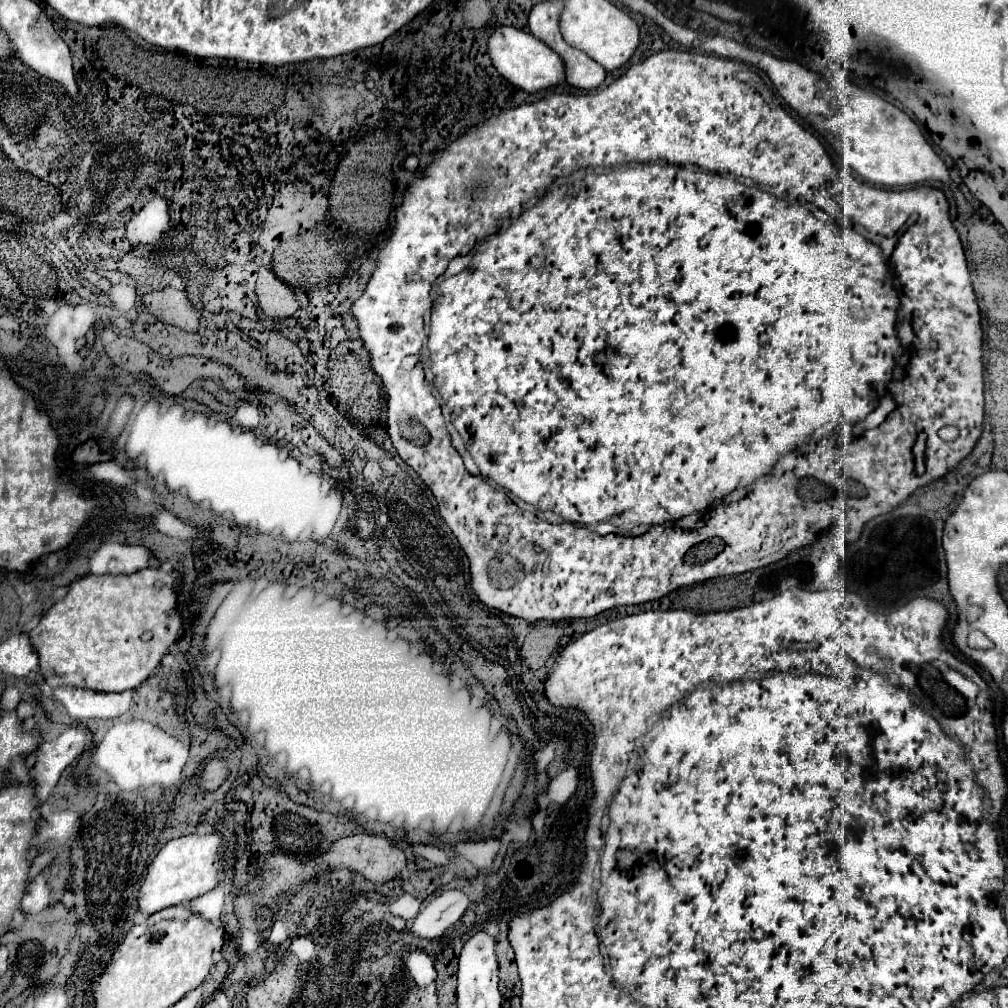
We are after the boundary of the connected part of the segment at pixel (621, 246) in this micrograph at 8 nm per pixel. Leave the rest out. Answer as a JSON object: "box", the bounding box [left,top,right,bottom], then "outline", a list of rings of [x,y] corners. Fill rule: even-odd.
{"box":[351,50,983,622],"outline":[[[663,50],[663,52],[657,52],[657,54],[651,54],[651,56],[649,56],[649,58],[645,58],[645,60],[643,60],[643,62],[639,62],[639,64],[631,64],[631,66],[629,66],[629,70],[627,70],[627,72],[625,72],[625,74],[623,74],[623,76],[619,76],[619,78],[617,78],[617,80],[615,80],[615,82],[613,82],[613,84],[611,84],[611,86],[607,86],[607,88],[605,88],[605,90],[603,90],[603,92],[589,92],[589,94],[581,94],[581,96],[575,96],[575,94],[547,94],[547,96],[543,96],[543,98],[541,98],[541,100],[537,100],[537,102],[531,102],[531,104],[521,104],[521,106],[515,106],[515,108],[509,108],[509,110],[505,110],[505,112],[501,112],[501,114],[499,114],[499,116],[491,116],[491,118],[487,118],[487,120],[481,120],[481,122],[479,122],[479,124],[475,124],[475,126],[473,126],[473,128],[471,128],[471,130],[469,130],[469,132],[465,132],[465,134],[461,134],[461,136],[459,136],[459,138],[457,138],[457,140],[455,140],[455,142],[451,142],[451,144],[447,144],[447,146],[445,146],[445,148],[443,148],[443,150],[437,150],[437,152],[435,152],[435,156],[433,156],[433,160],[431,160],[431,164],[429,164],[429,166],[427,166],[427,168],[425,168],[425,174],[423,174],[423,176],[419,176],[419,178],[415,178],[415,180],[413,180],[413,182],[411,182],[411,184],[409,184],[409,186],[407,186],[407,190],[405,190],[405,194],[403,194],[403,202],[401,202],[401,206],[399,206],[399,210],[397,210],[397,216],[395,216],[395,226],[393,226],[393,230],[391,230],[391,234],[389,234],[389,236],[387,236],[387,240],[385,240],[385,242],[383,242],[383,246],[381,246],[381,248],[379,248],[379,254],[377,254],[377,262],[375,262],[375,270],[373,270],[373,274],[371,274],[371,276],[369,276],[369,282],[367,282],[367,286],[365,286],[365,292],[363,292],[363,294],[361,294],[361,296],[359,296],[359,298],[357,298],[357,300],[355,300],[355,302],[353,302],[353,306],[351,306],[351,312],[353,312],[353,318],[355,318],[355,320],[357,320],[357,328],[359,328],[359,336],[361,336],[361,340],[363,340],[363,346],[365,346],[365,350],[367,350],[367,352],[369,352],[369,358],[371,358],[371,368],[373,368],[373,370],[375,370],[375,372],[377,372],[377,374],[379,374],[379,378],[381,378],[381,382],[383,382],[383,392],[385,392],[385,396],[387,396],[387,434],[389,434],[389,438],[391,438],[391,442],[393,442],[393,446],[395,446],[395,450],[397,450],[397,454],[399,454],[399,456],[401,456],[401,460],[403,460],[403,462],[405,462],[405,464],[407,464],[407,466],[411,466],[411,468],[413,468],[413,470],[415,470],[415,472],[417,472],[417,474],[419,474],[419,478],[421,478],[421,480],[423,480],[423,484],[425,484],[425,486],[427,486],[427,488],[429,488],[429,490],[431,490],[431,492],[433,492],[433,496],[435,496],[435,500],[437,500],[437,504],[439,504],[439,514],[441,514],[441,518],[443,518],[443,520],[445,520],[445,524],[447,524],[447,526],[449,526],[449,528],[451,528],[451,532],[453,532],[453,534],[455,534],[455,536],[457,536],[457,542],[459,542],[459,546],[461,546],[461,548],[463,548],[463,552],[465,552],[465,554],[467,554],[467,558],[469,558],[469,572],[471,572],[471,586],[473,586],[473,592],[475,592],[475,594],[477,594],[477,598],[479,598],[479,602],[483,602],[483,604],[485,604],[485,606],[487,606],[487,608],[493,608],[493,610],[497,610],[497,612],[503,612],[503,614],[509,614],[509,616],[517,616],[517,618],[523,618],[523,620],[527,620],[527,622],[537,622],[537,620],[553,620],[553,622],[557,622],[557,620],[565,620],[565,618],[591,618],[591,616],[597,616],[597,614],[601,614],[601,612],[605,612],[605,610],[609,610],[609,608],[615,608],[615,606],[631,606],[631,604],[643,604],[643,602],[653,602],[653,600],[655,600],[655,598],[663,598],[663,596],[667,596],[667,594],[669,594],[669,592],[673,592],[673,590],[677,590],[677,588],[683,588],[683,586],[693,586],[693,584],[699,584],[699,582],[705,582],[705,580],[711,580],[711,578],[717,578],[717,576],[731,576],[731,574],[743,574],[743,572],[751,572],[751,570],[757,570],[757,568],[763,568],[763,566],[769,566],[769,564],[773,564],[773,562],[779,562],[779,560],[783,560],[783,558],[785,558],[785,556],[787,556],[787,554],[791,554],[791,552],[795,552],[795,550],[799,550],[799,548],[805,548],[805,546],[809,546],[809,544],[811,544],[811,542],[813,542],[813,540],[815,540],[815,536],[817,536],[817,532],[821,532],[821,530],[825,530],[825,528],[829,528],[829,526],[831,526],[831,524],[835,524],[835,522],[837,522],[837,520],[839,520],[839,518],[841,518],[841,516],[843,516],[843,514],[845,514],[845,500],[847,500],[847,498],[849,498],[849,494],[847,494],[847,486],[845,486],[845,480],[843,480],[843,474],[841,474],[841,472],[839,472],[839,464],[837,464],[837,454],[835,454],[835,440],[836,440],[836,444],[837,444],[837,445],[838,445],[838,446],[844,446],[844,445],[846,445],[846,444],[849,444],[849,443],[850,443],[850,442],[851,442],[851,444],[849,444],[849,448],[847,448],[847,454],[845,454],[845,464],[843,464],[843,470],[845,470],[845,476],[849,476],[849,478],[853,478],[853,480],[857,480],[857,482],[861,482],[861,484],[863,484],[863,486],[865,486],[865,488],[867,488],[867,496],[865,496],[865,498],[849,498],[849,500],[847,500],[847,518],[849,518],[849,528],[847,528],[847,532],[849,532],[849,542],[855,542],[855,540],[857,540],[857,538],[859,538],[859,536],[861,536],[861,532],[863,532],[863,526],[865,526],[865,524],[867,524],[867,520],[871,520],[871,518],[875,518],[875,516],[881,516],[881,514],[887,514],[887,512],[891,512],[891,510],[893,510],[893,508],[899,508],[899,506],[901,506],[901,504],[903,504],[903,502],[905,502],[905,500],[907,500],[907,498],[909,498],[909,496],[911,496],[911,494],[913,494],[913,492],[915,492],[915,490],[917,490],[917,488],[921,488],[921,486],[927,486],[927,484],[929,484],[929,482],[933,482],[933,480],[939,480],[939,478],[943,478],[943,476],[945,476],[945,474],[947,474],[947,472],[949,472],[949,470],[951,470],[951,468],[955,468],[955,466],[957,466],[957,464],[959,464],[959,462],[961,462],[961,460],[963,460],[963,458],[965,458],[965,456],[967,456],[967,454],[971,454],[971,450],[973,450],[973,448],[975,448],[975,444],[977,444],[977,440],[979,440],[979,436],[981,436],[981,432],[983,432],[983,360],[981,360],[981,346],[983,346],[983,330],[981,330],[981,314],[979,314],[979,306],[977,306],[977,300],[975,300],[975,292],[973,292],[973,284],[971,284],[971,276],[969,276],[969,268],[967,268],[967,260],[965,260],[965,254],[963,254],[963,246],[961,246],[961,240],[959,240],[959,234],[957,234],[957,230],[955,230],[955,228],[953,228],[953,224],[951,224],[951,220],[949,220],[949,202],[947,202],[947,198],[945,198],[945,194],[943,194],[943,190],[939,190],[939,188],[931,188],[931,186],[917,186],[917,188],[907,188],[907,190],[883,190],[883,188],[873,188],[873,186],[869,186],[869,184],[863,184],[863,182],[851,182],[851,184],[845,184],[845,182],[841,182],[841,178],[839,178],[839,172],[837,172],[837,168],[835,168],[835,166],[833,166],[833,162],[831,162],[831,160],[829,160],[829,156],[827,156],[827,152],[825,152],[825,148],[823,148],[823,146],[821,146],[821,142],[819,142],[819,140],[817,140],[817,138],[815,138],[815,136],[813,136],[813,134],[811,134],[811,132],[807,132],[807,130],[805,130],[805,128],[801,128],[801,126],[799,126],[799,124],[797,124],[797,122],[795,122],[795,120],[793,120],[793,118],[791,118],[791,116],[789,116],[789,114],[787,114],[787,112],[785,112],[785,110],[783,110],[783,108],[781,108],[781,104],[779,104],[779,102],[777,102],[777,100],[775,100],[775,96],[773,96],[773,92],[771,92],[771,90],[769,90],[769,88],[767,88],[767,86],[765,86],[765,84],[763,84],[763,80],[761,80],[761,78],[759,78],[759,76],[757,76],[757,74],[755,74],[755,72],[753,72],[753,70],[751,70],[751,68],[749,68],[749,66],[747,66],[747,64],[743,64],[743,62],[735,62],[735,60],[727,60],[727,58],[719,58],[719,56],[709,56],[709,54],[697,54],[697,52],[683,52],[683,50]],[[537,196],[540,196],[540,197],[539,197],[539,199],[538,199],[538,201],[537,201],[537,204],[535,204],[535,206],[533,206],[533,208],[529,208],[529,210],[525,210],[525,212],[523,212],[523,206],[521,206],[521,204],[523,204],[523,202],[525,202],[525,200],[529,200],[529,198],[537,198]],[[505,220],[513,220],[513,224],[511,224],[511,226],[509,226],[509,228],[507,228],[507,230],[505,230],[505,232],[503,232],[503,234],[497,234],[497,236],[489,236],[489,234],[493,234],[493,222],[499,222],[499,224],[505,224]],[[855,222],[857,222],[857,224],[861,224],[861,226],[865,226],[865,230],[867,230],[867,232],[869,232],[869,234],[879,234],[879,236],[887,236],[887,238],[891,238],[891,236],[897,236],[897,244],[895,244],[895,248],[893,248],[893,254],[891,254],[891,258],[889,258],[889,260],[891,260],[891,264],[893,264],[893,270],[895,270],[895,280],[897,280],[897,288],[899,288],[899,290],[903,290],[903,298],[901,298],[901,310],[899,310],[899,292],[897,292],[897,290],[895,290],[895,286],[893,286],[893,274],[891,274],[891,270],[889,270],[889,266],[887,266],[887,260],[885,260],[885,256],[883,256],[883,252],[881,252],[881,246],[877,246],[877,244],[873,244],[873,242],[871,242],[871,240],[865,240],[865,238],[863,238],[863,236],[861,236],[861,234],[859,234],[859,232],[855,232],[855,229],[854,229],[854,226],[852,226],[852,225],[851,225],[851,224],[855,224]],[[467,252],[471,252],[471,256],[473,256],[473,258],[471,258],[471,264],[469,264],[469,266],[467,266],[467,268],[465,268],[465,270],[463,270],[463,272],[459,272],[459,274],[455,274],[455,276],[451,276],[451,278],[447,278],[447,280],[443,280],[443,282],[441,282],[441,284],[439,284],[439,288],[437,288],[437,298],[435,298],[435,300],[433,300],[433,308],[431,308],[431,284],[433,284],[433,280],[435,280],[435,278],[439,278],[439,276],[441,276],[441,274],[443,274],[443,272],[445,272],[445,268],[447,268],[447,264],[449,264],[449,262],[451,262],[451,258],[455,258],[455,256],[457,256],[457,254],[467,254]],[[425,310],[431,310],[431,324],[429,324],[429,342],[427,342],[427,348],[429,348],[429,360],[431,360],[431,372],[433,372],[433,376],[435,376],[435,380],[433,380],[433,382],[435,382],[435,386],[437,386],[437,390],[439,390],[439,394],[441,394],[441,398],[443,398],[443,402],[445,402],[445,404],[447,404],[447,406],[449,406],[449,408],[451,408],[451,422],[453,422],[453,426],[455,426],[455,428],[457,428],[457,432],[459,432],[459,434],[461,434],[461,438],[463,438],[463,444],[465,444],[465,448],[467,448],[467,452],[469,452],[469,454],[471,454],[471,458],[473,458],[473,460],[475,460],[475,464],[477,464],[477,466],[479,466],[479,472],[481,472],[481,476],[471,476],[471,474],[469,474],[469,472],[467,472],[467,470],[465,470],[465,466],[463,466],[463,460],[461,460],[461,456],[459,456],[459,454],[457,454],[457,450],[455,450],[455,448],[453,448],[453,446],[451,446],[451,438],[449,438],[449,434],[447,434],[447,428],[445,428],[445,420],[443,420],[443,414],[441,414],[441,404],[439,404],[439,400],[437,400],[437,398],[435,398],[435,396],[433,396],[433,394],[431,394],[431,390],[429,390],[429,386],[427,386],[427,382],[425,382],[425,378],[423,378],[423,366],[421,366],[421,364],[417,364],[417,366],[413,366],[413,370],[403,370],[403,366],[401,366],[401,360],[403,360],[403,356],[413,356],[413,354],[417,354],[417,352],[419,352],[419,350],[421,350],[421,344],[423,344],[423,338],[425,338],[425,330],[423,330],[423,312],[425,312]],[[897,310],[899,310],[899,312],[907,312],[907,314],[909,314],[909,322],[911,322],[911,328],[913,328],[913,332],[915,332],[915,336],[917,336],[917,346],[915,346],[915,352],[913,352],[913,358],[911,358],[911,362],[909,362],[909,366],[907,366],[907,376],[905,376],[905,380],[901,380],[901,382],[899,382],[899,384],[897,384],[897,388],[895,388],[895,390],[893,390],[893,396],[895,396],[895,400],[897,400],[897,404],[899,404],[899,408],[897,408],[897,416],[899,416],[899,420],[901,420],[901,426],[897,426],[897,428],[895,428],[895,426],[885,426],[885,428],[875,428],[875,430],[869,430],[869,432],[865,432],[865,434],[863,434],[863,436],[861,436],[861,438],[857,438],[857,440],[853,440],[853,442],[851,442],[851,441],[852,441],[852,439],[853,439],[853,437],[854,437],[854,436],[853,436],[853,433],[847,433],[847,429],[846,429],[846,428],[845,428],[845,429],[844,429],[844,427],[843,427],[843,426],[850,426],[850,427],[852,427],[852,426],[853,426],[853,425],[854,425],[854,424],[859,424],[859,422],[863,422],[863,420],[865,420],[865,418],[867,418],[867,414],[871,414],[871,412],[873,412],[873,410],[875,410],[875,408],[877,408],[877,406],[879,406],[879,400],[881,400],[881,398],[883,398],[883,396],[885,396],[885,394],[887,394],[887,390],[891,390],[891,386],[893,386],[893,368],[895,368],[895,366],[897,366],[897,360],[899,360],[899,358],[901,358],[901,354],[903,354],[903,348],[901,348],[901,342],[899,342],[899,336],[897,336],[897,332],[895,332],[895,324],[897,324],[897,322],[899,322],[899,312],[897,312]],[[949,424],[951,424],[951,426],[957,426],[957,428],[959,428],[959,438],[957,438],[957,440],[953,440],[953,442],[943,442],[943,440],[941,440],[941,438],[939,438],[939,436],[937,436],[937,430],[939,430],[939,428],[943,428],[943,426],[949,426]],[[919,432],[927,432],[927,436],[929,436],[929,440],[927,440],[927,472],[925,472],[925,474],[923,474],[923,476],[917,476],[917,474],[915,474],[915,470],[913,470],[913,464],[911,464],[911,446],[913,446],[913,444],[915,444],[915,438],[917,438],[917,434],[919,434]],[[799,446],[807,446],[807,448],[805,448],[805,450],[799,450],[799,452],[797,452],[797,464],[795,464],[795,468],[793,468],[793,472],[785,472],[785,474],[783,474],[783,476],[781,476],[781,478],[775,478],[775,480],[767,480],[767,482],[765,482],[765,480],[759,480],[759,478],[761,478],[761,476],[765,476],[765,474],[769,474],[769,472],[771,472],[771,470],[773,470],[773,466],[775,466],[775,464],[777,464],[777,462],[779,462],[779,460],[781,460],[781,458],[783,458],[783,456],[787,456],[787,454],[791,454],[791,452],[795,452],[795,450],[797,450],[797,448],[799,448]],[[483,476],[485,476],[485,478],[489,478],[489,480],[493,480],[493,482],[495,482],[495,484],[497,484],[497,486],[499,486],[499,488],[503,488],[503,490],[507,490],[507,492],[511,492],[511,494],[515,494],[515,496],[517,496],[517,498],[521,498],[521,500],[523,500],[523,502],[527,502],[527,504],[531,504],[531,506],[535,506],[535,510],[537,510],[537,512],[545,512],[545,510],[551,510],[551,512],[555,512],[555,514],[559,514],[559,516],[561,516],[561,520],[563,520],[563,524],[555,524],[555,526],[553,526],[553,524],[549,524],[549,522],[543,522],[543,520],[539,520],[539,518],[537,518],[537,516],[535,516],[535,514],[533,514],[533,512],[521,512],[521,510],[519,510],[519,508],[517,508],[517,506],[515,506],[515,504],[513,504],[513,502],[511,502],[511,500],[507,500],[507,496],[505,496],[505,494],[503,494],[503,490],[497,490],[497,488],[495,488],[495,486],[491,486],[491,484],[489,484],[489,482],[487,482],[487,480],[485,480],[485,478],[483,478]],[[743,486],[749,486],[749,492],[747,492],[747,496],[745,496],[745,498],[743,498],[743,500],[741,500],[741,502],[725,502],[725,506],[723,506],[723,504],[719,504],[719,506],[715,506],[715,508],[713,508],[713,510],[709,510],[709,508],[711,508],[711,506],[713,506],[713,504],[715,504],[715,502],[719,502],[719,500],[723,500],[723,498],[725,498],[725,496],[727,496],[727,494],[731,494],[731,492],[733,492],[733,490],[737,490],[737,488],[743,488]],[[797,488],[803,488],[803,500],[801,500],[801,498],[799,498],[799,494],[797,494]],[[707,510],[709,510],[709,514],[707,514],[707,522],[705,522],[705,526],[703,526],[703,528],[695,528],[695,530],[681,530],[681,528],[675,528],[675,526],[673,526],[673,524],[669,524],[669,522],[675,522],[675,520],[681,520],[681,518],[685,518],[685,516],[689,516],[689,514],[697,514],[697,512],[699,512],[699,514],[703,514],[703,512],[707,512]],[[597,522],[611,522],[611,524],[615,524],[615,526],[621,526],[621,528],[633,528],[633,526],[655,526],[655,528],[649,528],[649,532],[647,532],[647,534],[645,534],[645,536],[641,536],[641,538],[621,538],[621,536],[615,536],[615,534],[609,534],[609,536],[603,536],[603,538],[601,538],[601,536],[597,536],[597,534],[595,534],[595,532],[591,532],[591,530],[589,530],[589,528],[583,528],[583,526],[589,526],[589,524],[597,524]]]}

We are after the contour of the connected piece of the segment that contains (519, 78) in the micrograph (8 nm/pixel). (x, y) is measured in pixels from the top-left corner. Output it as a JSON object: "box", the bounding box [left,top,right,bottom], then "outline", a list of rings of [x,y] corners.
{"box":[487,26,565,92],"outline":[[[499,26],[491,32],[491,36],[487,38],[487,54],[491,56],[491,62],[497,68],[497,72],[513,86],[525,92],[545,90],[565,80],[563,60],[549,46],[539,42],[535,36],[531,36],[529,32],[517,30],[513,26]]]}

